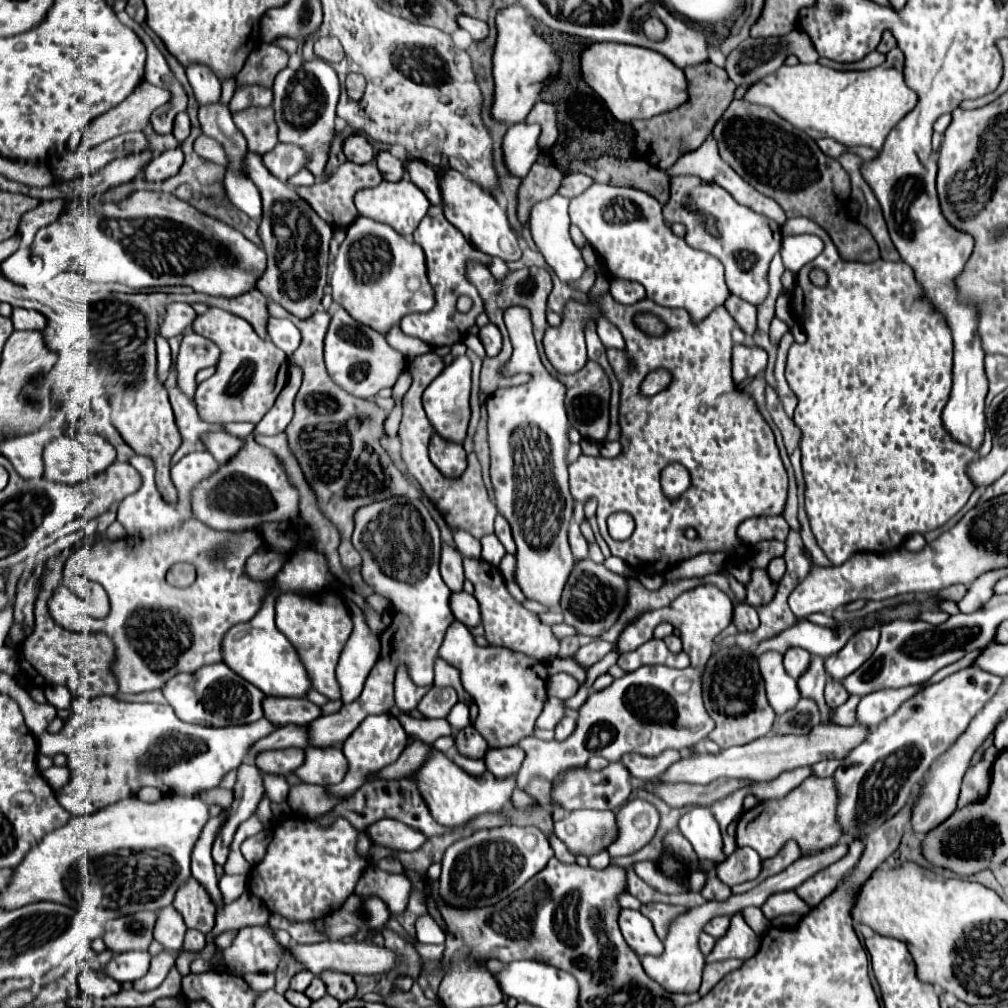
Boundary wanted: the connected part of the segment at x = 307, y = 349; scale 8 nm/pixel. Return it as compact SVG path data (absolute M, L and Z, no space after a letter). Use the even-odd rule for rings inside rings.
M269 303L267 309L273 317L287 317L301 329L301 345L291 355L291 361L301 365L303 369L303 385L295 397L295 413L291 423L285 429L289 449L297 457L309 487L317 497L319 511L337 527L341 533L339 555L345 569L353 569L361 565L361 555L351 545L353 533L353 513L369 505L373 501L381 501L391 495L405 495L407 481L401 471L391 463L383 447L379 445L379 437L383 431L385 411L379 409L369 399L357 399L337 387L327 375L323 361L323 339L329 327L329 313L317 311L309 319L297 319L277 303Z

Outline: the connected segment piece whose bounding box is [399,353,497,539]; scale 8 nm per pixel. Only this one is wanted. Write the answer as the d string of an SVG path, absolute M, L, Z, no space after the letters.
M425 353L421 357L415 357L409 365L411 365L411 373L413 373L413 385L409 387L409 391L401 399L401 405L403 405L403 417L401 417L401 423L399 423L401 457L403 457L409 473L419 481L423 491L441 509L441 515L443 515L445 523L449 527L459 527L459 529L471 533L473 537L481 539L483 535L493 533L493 519L497 515L497 507L491 503L491 499L487 495L487 489L485 489L483 479L481 479L481 467L479 467L479 461L477 461L475 453L471 451L471 447L467 447L467 471L457 479L447 479L431 463L427 447L425 447L425 443L429 443L434 429L431 423L427 421L425 411L421 407L421 395L423 395L425 387L443 371L445 363L439 355Z

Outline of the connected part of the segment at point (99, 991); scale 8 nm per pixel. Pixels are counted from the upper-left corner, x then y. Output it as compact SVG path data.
M91 971L87 975L81 975L79 987L93 997L109 997L121 989L121 985L115 979L101 975L101 971Z

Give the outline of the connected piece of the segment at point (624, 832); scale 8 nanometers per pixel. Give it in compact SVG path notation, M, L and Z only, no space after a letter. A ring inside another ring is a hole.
M633 799L617 811L617 823L619 839L611 843L609 853L611 857L633 855L641 847L645 847L655 835L655 829L659 825L659 813L651 803Z

